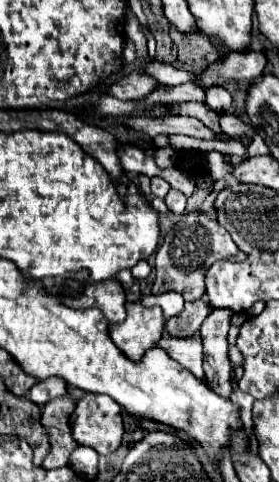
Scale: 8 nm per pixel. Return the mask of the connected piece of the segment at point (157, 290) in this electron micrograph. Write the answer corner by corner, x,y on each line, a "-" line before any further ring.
189,215
187,221
175,225
163,239
163,245
157,251
155,283
153,293
161,295
165,291
177,291
185,301
197,301
205,295
205,273
207,269
221,259
245,261
247,255
233,243
231,235
217,223
203,215

